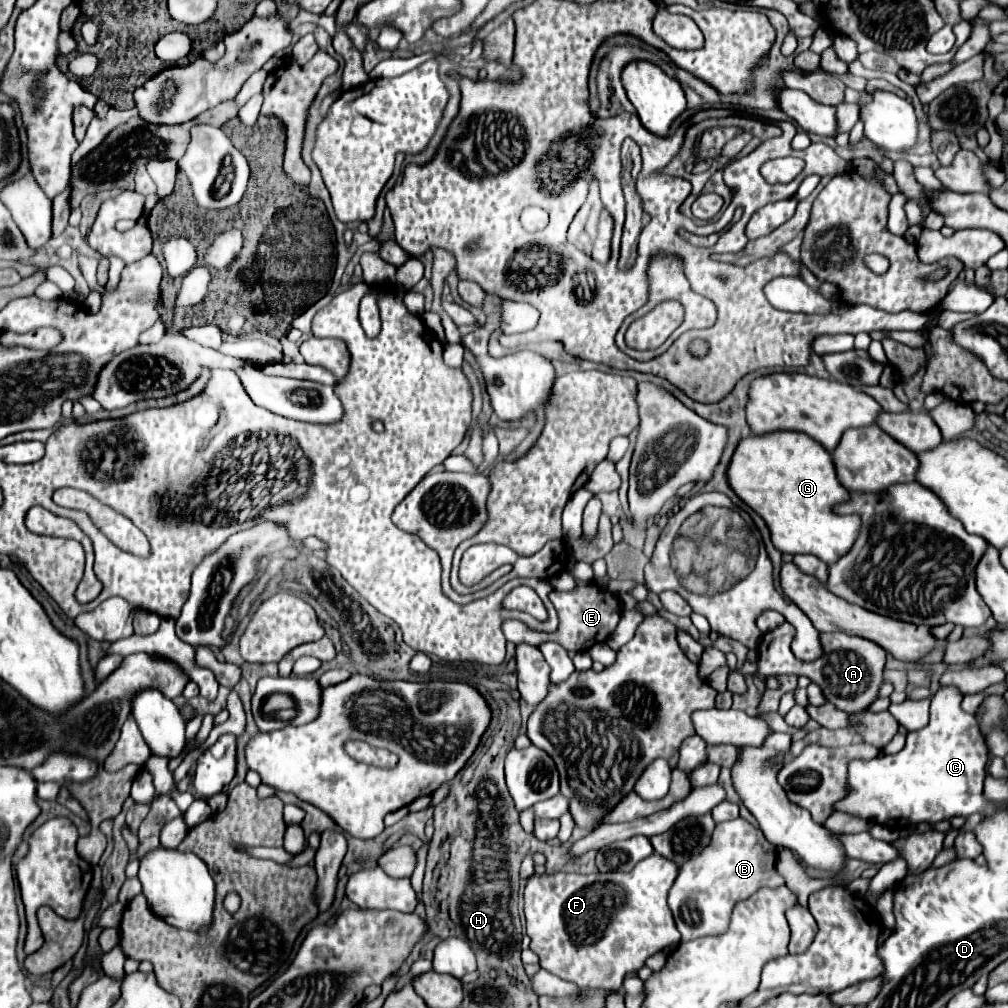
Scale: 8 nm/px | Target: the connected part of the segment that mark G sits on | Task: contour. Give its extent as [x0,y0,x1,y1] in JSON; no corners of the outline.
[727,430,861,564]

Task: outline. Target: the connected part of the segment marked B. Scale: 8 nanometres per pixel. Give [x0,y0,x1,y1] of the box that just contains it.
[667,818,783,940]

